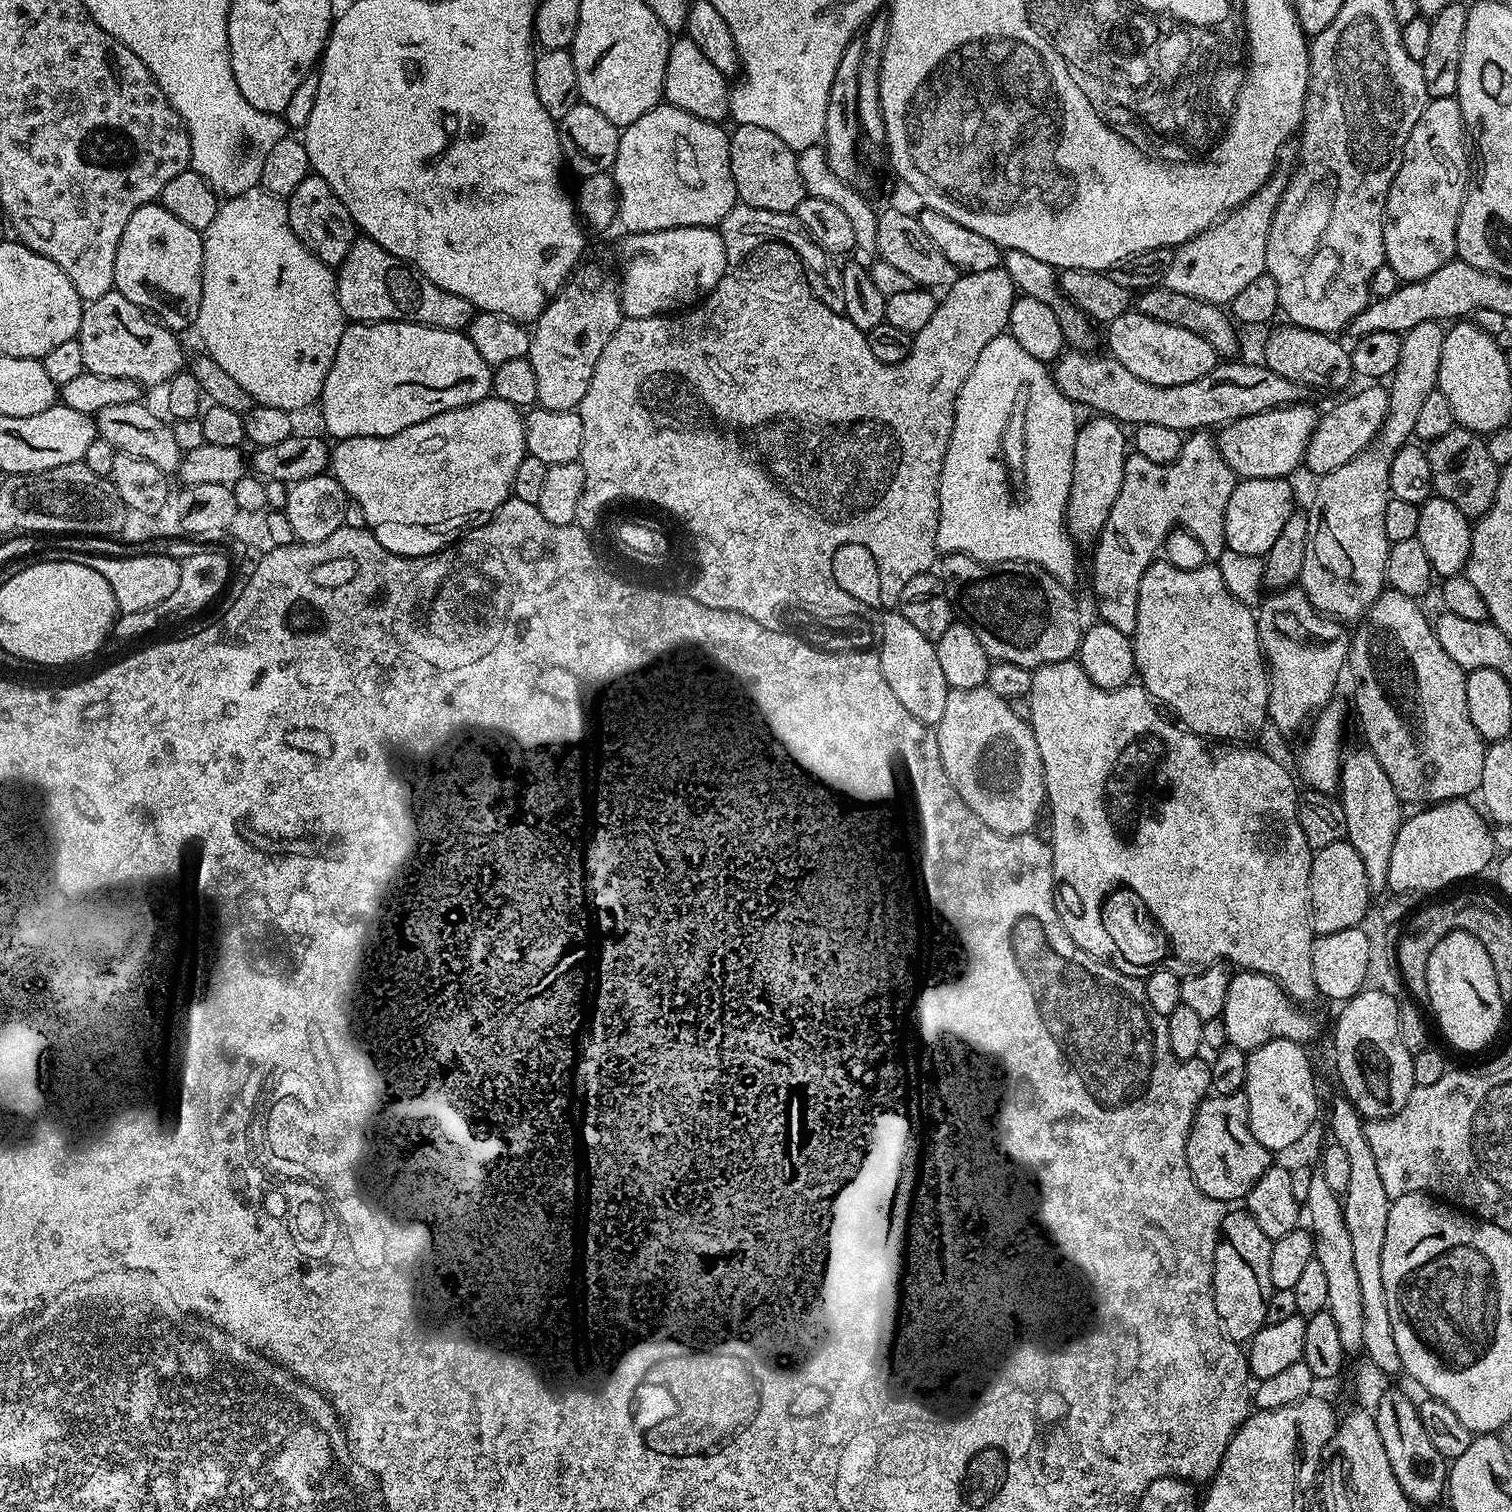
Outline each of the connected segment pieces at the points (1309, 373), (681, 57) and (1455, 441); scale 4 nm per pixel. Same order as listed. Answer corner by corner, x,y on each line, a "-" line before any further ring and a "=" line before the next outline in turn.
1291,322
1277,323
1264,340
1264,367
1290,378
1290,382
1312,388
1344,388
1354,380
1352,357
1347,347
1339,344
1335,335
1303,328
=
676,38
671,41
666,62
666,78
664,79
664,100
675,108
686,110
686,114
694,114
694,118
702,118
713,122
727,121
732,107
729,77
723,76
687,38
=
1453,426
1450,434
1442,434
1442,438
1431,441
1426,451
1435,495
1454,502
1469,518
1485,516
1492,508
1500,481
1500,468
1494,458
1490,458
1485,437
1469,428

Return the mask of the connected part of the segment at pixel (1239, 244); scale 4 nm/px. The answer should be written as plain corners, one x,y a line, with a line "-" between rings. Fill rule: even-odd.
1284,162
1277,163
1270,179
1246,203
1239,204
1204,232
1179,245
1172,253
1170,270
1166,270
1162,281
1163,287
1178,290
1178,294
1190,294
1190,298
1228,306
1249,282
1265,275
1270,222
1292,173
1293,169
1287,168

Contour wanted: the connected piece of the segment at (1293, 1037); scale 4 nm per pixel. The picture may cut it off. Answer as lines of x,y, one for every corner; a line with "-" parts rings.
1251,970
1237,971
1230,982
1230,990
1226,990
1226,1006
1222,1017
1228,1044
1233,1048
1241,1048
1246,1054
1275,1040
1307,1045
1308,1040
1316,1036
1316,1024
1300,1008
1303,1007
1271,976

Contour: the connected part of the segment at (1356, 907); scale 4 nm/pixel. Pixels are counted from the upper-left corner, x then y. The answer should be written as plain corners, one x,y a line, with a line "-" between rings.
1347,839
1330,842
1330,846
1322,846
1313,851
1308,879
1308,917
1316,936
1335,934
1338,930
1359,926
1370,907
1368,896
1370,889
1362,858

